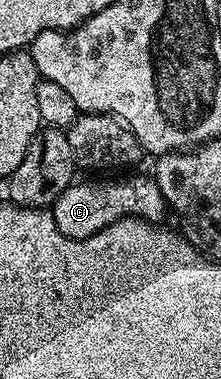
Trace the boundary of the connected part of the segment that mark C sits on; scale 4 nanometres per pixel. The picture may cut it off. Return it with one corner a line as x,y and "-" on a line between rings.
133,173
124,174
127,175
124,179
95,179
92,183
82,183
82,181
72,183
49,208
51,216
55,219
57,229
61,229
61,233
70,239
88,239
96,235
101,229
113,225
118,219
145,219
149,223
158,224
162,220
159,218
165,213
168,214
169,211
167,202
161,197
161,189
157,189
155,180
150,174
129,174

